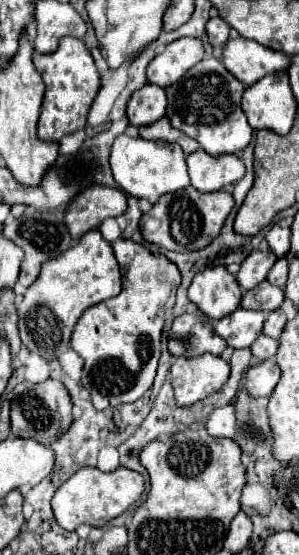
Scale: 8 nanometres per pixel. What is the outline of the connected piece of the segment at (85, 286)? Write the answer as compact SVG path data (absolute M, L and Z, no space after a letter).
M93 229L93 231L85 233L73 247L63 251L63 255L57 255L55 259L43 263L39 279L35 279L35 283L25 291L21 303L17 305L21 341L25 343L25 347L31 353L37 353L45 359L55 359L59 353L69 351L71 331L73 331L77 319L81 317L81 313L85 309L89 309L91 305L97 305L97 303L101 303L105 299L111 299L119 293L121 293L121 271L119 271L115 255L113 255L113 249L101 237L101 233L97 229Z

